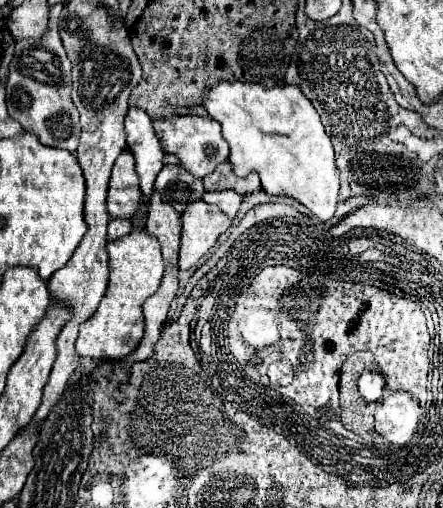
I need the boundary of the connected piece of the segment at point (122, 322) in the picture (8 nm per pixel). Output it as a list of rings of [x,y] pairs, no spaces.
[[[134,230],[124,238],[108,240],[108,288],[98,310],[80,324],[76,350],[80,356],[104,360],[104,358],[126,358],[140,342],[144,334],[142,304],[150,298],[164,272],[164,260],[160,244],[146,230]]]

